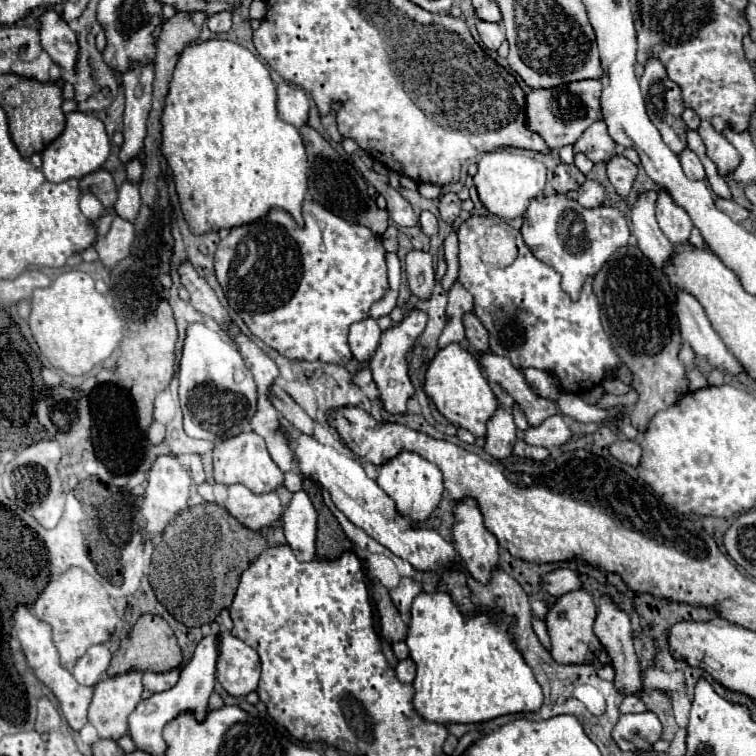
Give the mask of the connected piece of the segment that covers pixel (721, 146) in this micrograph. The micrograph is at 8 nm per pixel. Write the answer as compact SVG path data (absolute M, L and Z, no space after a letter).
M707 120L701 122L701 126L699 126L697 132L699 132L701 140L707 146L707 156L717 164L719 174L725 176L731 170L735 170L735 166L739 164L737 150L719 132L715 132L715 128Z

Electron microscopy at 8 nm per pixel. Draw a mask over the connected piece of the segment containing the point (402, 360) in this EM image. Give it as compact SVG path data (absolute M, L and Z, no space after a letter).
M409 308L403 316L403 320L391 328L387 328L383 334L381 334L381 342L379 342L379 348L375 350L375 356L371 358L371 372L373 372L373 380L379 388L379 398L385 406L387 412L391 414L399 414L399 412L407 412L405 404L407 400L413 396L415 388L411 384L411 378L409 378L409 352L411 352L411 346L415 344L415 340L421 336L421 332L425 330L425 324L427 324L427 314L423 310L417 310L417 308Z

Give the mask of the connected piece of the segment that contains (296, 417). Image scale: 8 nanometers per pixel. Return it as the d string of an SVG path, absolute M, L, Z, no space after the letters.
M279 386L271 388L271 402L285 420L289 420L291 424L297 426L299 432L309 434L309 436L313 434L313 420L307 416L307 412L283 388L279 388Z

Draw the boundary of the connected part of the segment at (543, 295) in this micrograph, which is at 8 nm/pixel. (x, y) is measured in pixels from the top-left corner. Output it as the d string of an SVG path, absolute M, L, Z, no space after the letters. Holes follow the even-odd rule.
M471 216L457 230L459 284L473 294L473 300L475 300L473 312L489 332L489 350L497 356L507 356L511 360L511 364L519 370L539 368L545 372L553 372L559 378L561 388L565 392L579 394L581 380L585 386L599 384L603 380L605 372L609 372L613 366L617 366L621 362L619 362L619 356L615 354L615 350L611 350L611 342L609 342L607 334L603 332L603 326L599 320L599 304L597 304L597 298L591 290L591 280L587 280L587 286L583 286L581 298L577 302L571 302L571 298L567 298L567 294L563 294L563 290L559 286L559 280L561 280L559 274L551 266L547 266L545 262L541 262L533 256L533 252L523 242L523 236L519 230L511 228L505 222L497 222L497 220L501 220L501 218L497 218L497 216ZM497 232L505 232L515 238L519 252L511 264L497 260L497 256L493 252L495 250L493 238L497 238Z

